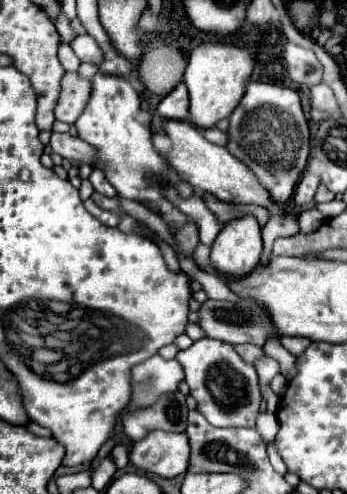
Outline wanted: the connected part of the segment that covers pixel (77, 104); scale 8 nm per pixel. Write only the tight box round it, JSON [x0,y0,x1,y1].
[54,72,92,124]

